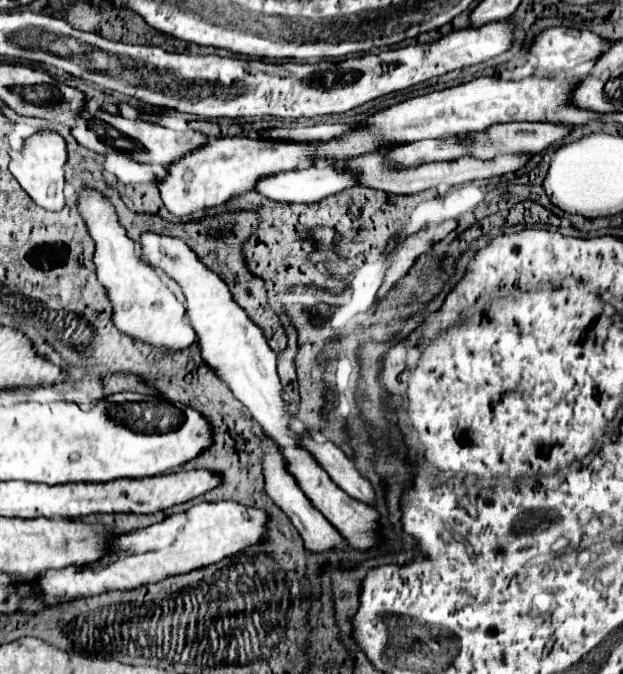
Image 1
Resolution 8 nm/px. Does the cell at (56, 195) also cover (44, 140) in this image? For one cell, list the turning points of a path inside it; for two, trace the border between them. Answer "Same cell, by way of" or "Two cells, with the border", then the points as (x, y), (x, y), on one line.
Same cell, by way of (58, 188)

